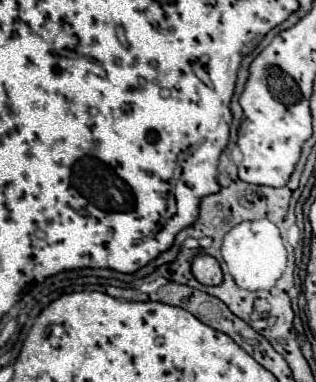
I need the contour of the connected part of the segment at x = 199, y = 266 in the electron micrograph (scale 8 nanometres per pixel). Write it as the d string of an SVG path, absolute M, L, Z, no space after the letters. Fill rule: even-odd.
M206 254L196 256L194 262L192 262L192 274L194 274L194 278L200 284L206 284L206 286L218 286L218 284L222 284L220 264L212 256L206 256Z

